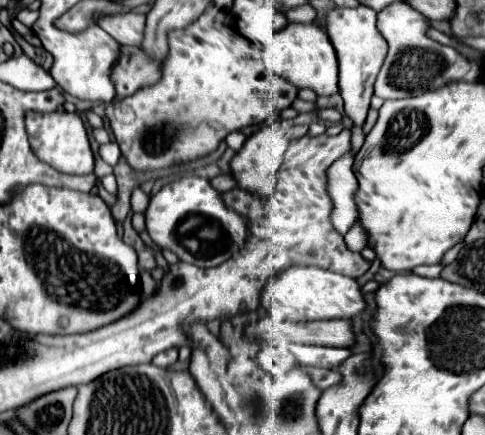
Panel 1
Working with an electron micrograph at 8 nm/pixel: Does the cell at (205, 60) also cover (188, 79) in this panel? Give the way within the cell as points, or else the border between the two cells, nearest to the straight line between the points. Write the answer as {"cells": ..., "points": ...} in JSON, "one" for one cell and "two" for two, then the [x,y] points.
{"cells":"one","points":[[200,70]]}

